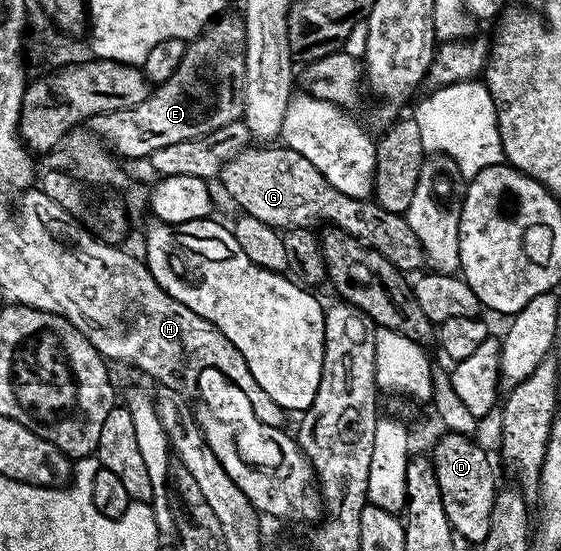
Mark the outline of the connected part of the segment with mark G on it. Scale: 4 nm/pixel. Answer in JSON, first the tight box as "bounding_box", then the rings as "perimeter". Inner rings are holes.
{"bounding_box":[219,146,426,274],"perimeter":[[[250,146],[221,167],[219,183],[244,215],[259,218],[259,222],[278,230],[295,227],[313,230],[316,224],[340,228],[383,254],[387,262],[403,273],[413,274],[426,267],[423,246],[419,246],[415,230],[411,230],[402,213],[383,210],[372,199],[360,200],[341,194],[303,155],[286,146],[273,147],[277,146]]]}

